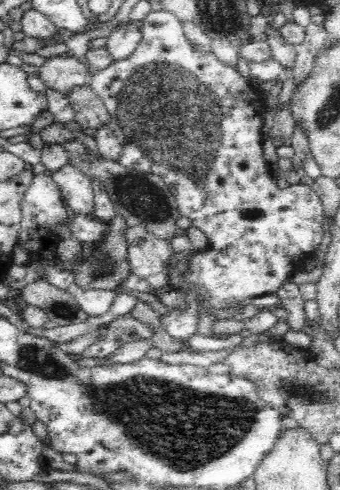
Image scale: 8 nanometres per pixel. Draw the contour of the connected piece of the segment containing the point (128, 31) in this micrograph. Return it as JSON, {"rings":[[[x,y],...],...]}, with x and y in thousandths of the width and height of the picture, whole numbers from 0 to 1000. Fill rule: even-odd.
{"rings":[[[376,45],[329,63],[315,76],[309,96],[335,116],[335,122],[371,122],[418,90],[418,78],[424,76],[418,53],[406,53],[406,47]]]}

